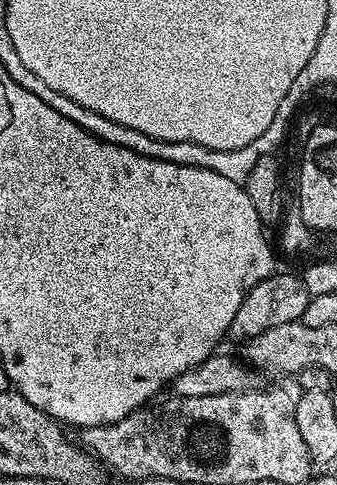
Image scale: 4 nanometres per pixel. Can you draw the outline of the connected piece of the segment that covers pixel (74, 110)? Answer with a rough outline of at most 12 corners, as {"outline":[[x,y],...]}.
{"outline":[[41,85],[39,99],[107,143],[163,163],[215,171],[244,185],[259,159],[278,152],[259,139],[235,151],[151,139]]}

